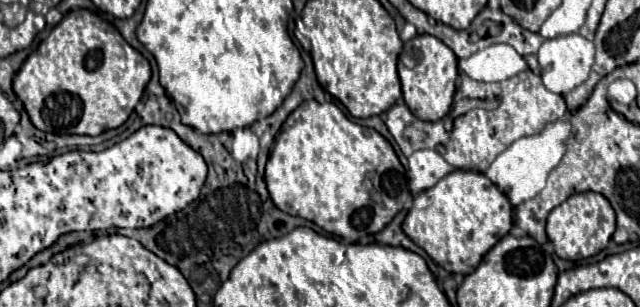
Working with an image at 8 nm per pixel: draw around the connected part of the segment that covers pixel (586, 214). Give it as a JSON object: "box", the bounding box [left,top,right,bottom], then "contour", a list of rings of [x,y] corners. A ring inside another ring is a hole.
{"box":[547,191,615,261],"contour":[[[593,191],[571,195],[547,217],[547,237],[553,243],[555,253],[561,259],[569,261],[581,261],[591,255],[597,255],[601,249],[607,247],[613,231],[615,231],[615,211],[601,193]]]}

